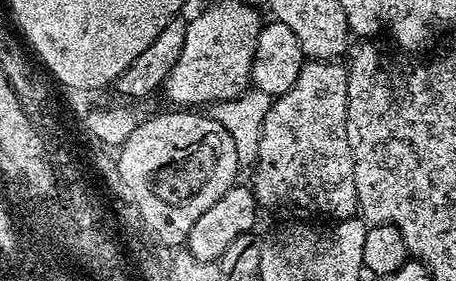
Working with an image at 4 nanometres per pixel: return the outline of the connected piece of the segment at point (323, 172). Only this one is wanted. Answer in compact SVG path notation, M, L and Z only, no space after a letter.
M307 62L301 74L297 74L297 82L285 94L274 97L271 105L263 115L263 125L259 127L259 159L253 165L255 173L249 181L255 193L255 203L263 208L300 208L303 212L316 212L319 216L328 216L328 221L352 219L359 212L357 186L353 174L353 150L347 141L347 68L339 62Z

